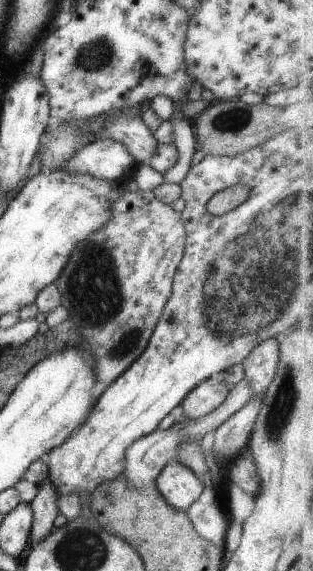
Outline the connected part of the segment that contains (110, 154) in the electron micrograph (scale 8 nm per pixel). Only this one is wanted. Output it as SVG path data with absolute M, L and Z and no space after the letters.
M98 139L83 146L56 169L64 169L69 173L86 173L113 182L135 168L135 165L135 158L120 141Z

